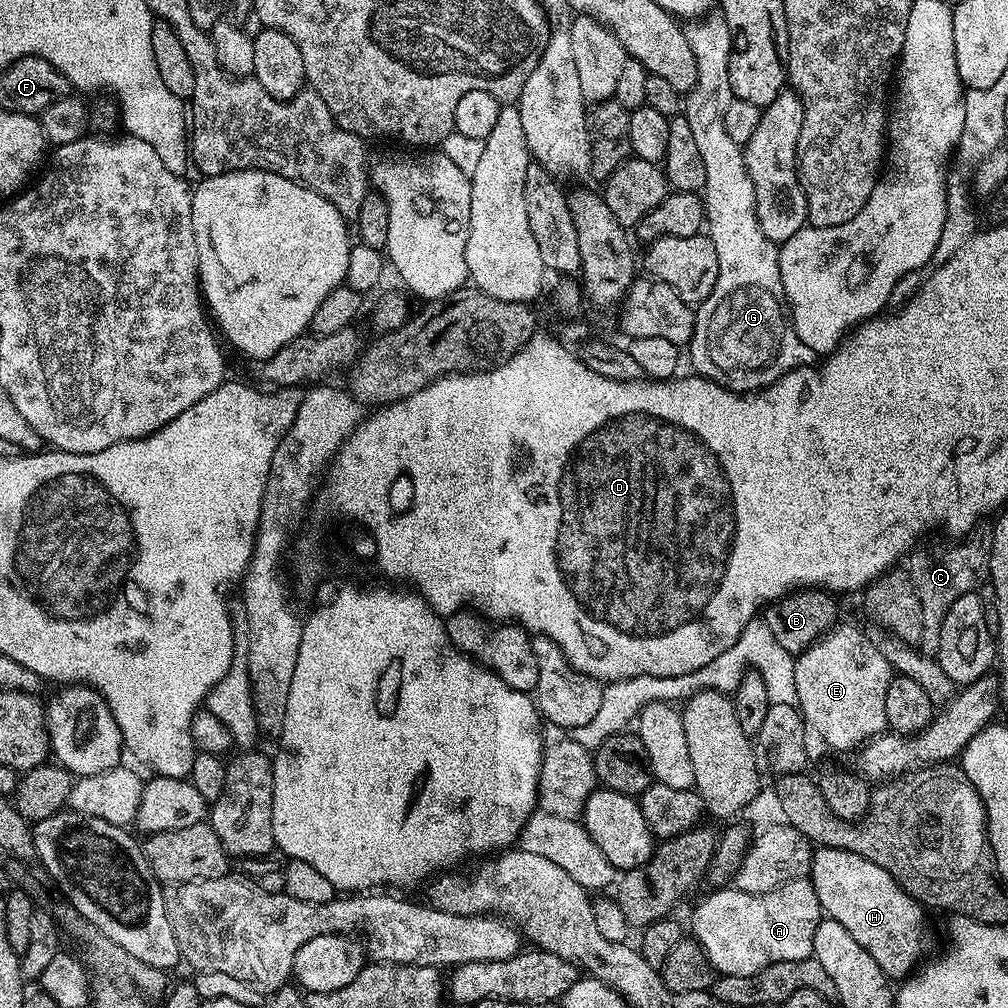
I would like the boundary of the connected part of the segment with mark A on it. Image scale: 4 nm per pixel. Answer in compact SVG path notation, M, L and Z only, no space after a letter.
M811 879L791 880L766 894L746 894L735 886L720 886L696 908L692 932L713 972L720 976L753 976L768 964L794 962L812 956L814 930L822 913Z

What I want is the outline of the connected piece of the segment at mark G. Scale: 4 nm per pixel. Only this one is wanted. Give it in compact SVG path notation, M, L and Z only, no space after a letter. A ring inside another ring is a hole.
M709 14L689 23L686 31L690 50L694 52L698 78L683 101L682 114L690 122L690 131L694 133L698 151L706 166L706 182L702 189L706 232L714 242L714 250L718 250L718 282L714 282L714 290L710 290L708 297L695 309L694 334L692 341L686 345L686 356L692 359L692 364L696 367L693 368L695 375L713 380L723 388L729 388L731 392L751 394L762 388L769 388L787 372L815 365L818 356L810 350L810 346L806 346L806 342L802 342L802 338L798 338L794 330L780 277L780 249L774 241L766 238L766 234L762 234L756 213L754 184L748 177L743 147L726 134L726 110L734 98L728 69L732 53L730 26L726 26L723 15Z

